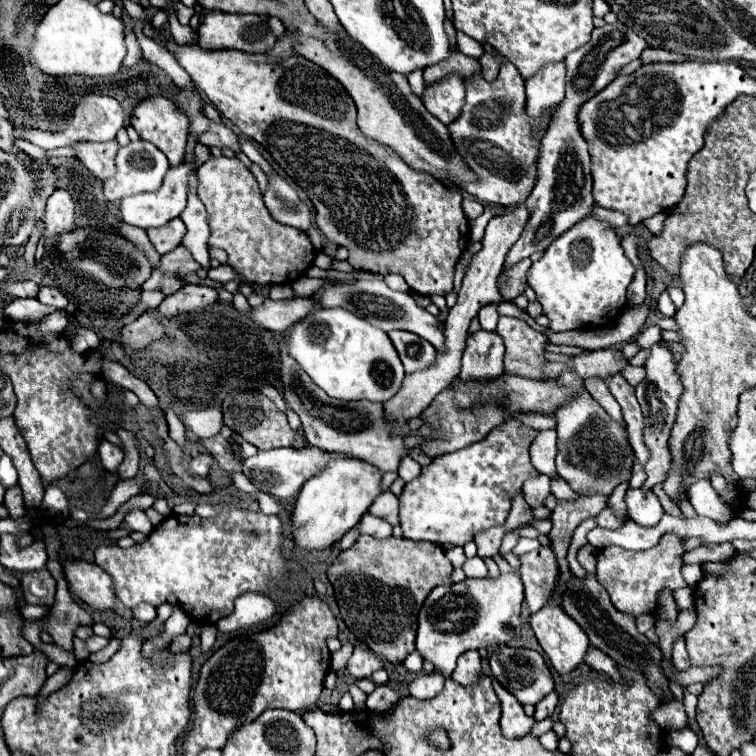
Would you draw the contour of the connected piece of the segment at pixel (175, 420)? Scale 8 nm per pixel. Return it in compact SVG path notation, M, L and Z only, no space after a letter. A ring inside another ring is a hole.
M167 409L164 412L170 438L176 440L180 446L184 446L184 444L186 444L186 430L184 424L172 410Z

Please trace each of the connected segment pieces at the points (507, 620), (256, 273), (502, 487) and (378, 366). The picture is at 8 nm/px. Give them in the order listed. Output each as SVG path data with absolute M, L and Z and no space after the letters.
M500 574L496 580L466 578L460 584L438 586L420 608L416 650L424 660L432 662L444 678L450 678L458 656L466 650L496 648L520 636L522 600L524 588L518 574Z
M210 156L198 166L196 174L198 198L206 206L212 230L208 244L222 248L228 254L228 266L232 266L248 284L292 284L310 268L314 248L308 236L270 216L254 174L238 158Z
M508 418L484 440L464 450L436 456L400 494L400 526L404 538L426 540L440 546L464 546L480 530L502 526L510 514L514 496L522 492L522 484L538 476L528 456L536 434L538 430L528 428L516 418Z
M318 308L312 314L308 314L304 320L294 324L290 328L290 342L288 342L290 354L298 360L298 364L306 370L306 374L332 398L338 400L362 400L368 398L372 402L386 402L392 398L404 380L404 368L400 364L400 358L396 356L396 348L392 346L388 334L372 324L368 324L364 318L352 316L352 312L346 312L342 308Z

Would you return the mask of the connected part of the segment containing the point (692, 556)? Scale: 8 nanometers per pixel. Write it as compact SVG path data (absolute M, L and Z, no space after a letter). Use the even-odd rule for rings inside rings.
M722 542L722 544L702 544L696 550L690 550L684 554L686 564L704 564L708 560L724 560L726 556L734 556L736 550L732 550L732 542Z

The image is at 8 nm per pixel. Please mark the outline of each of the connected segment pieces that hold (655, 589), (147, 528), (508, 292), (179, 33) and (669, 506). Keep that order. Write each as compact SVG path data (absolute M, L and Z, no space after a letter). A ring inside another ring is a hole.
M664 534L658 542L658 546L650 548L650 550L644 550L644 552L630 552L630 550L624 550L620 546L608 546L608 548L602 548L598 552L598 564L596 564L596 580L606 588L606 592L610 594L610 600L612 604L616 606L616 610L624 612L624 614L630 614L630 616L640 616L640 614L652 614L658 606L658 594L668 588L668 590L680 590L684 586L688 586L682 578L682 554L684 554L684 540L676 534Z
M138 508L130 511L126 515L124 522L131 531L138 531L145 535L149 535L154 529L154 526L147 518L145 511Z
M530 258L518 262L510 272L508 272L508 280L500 286L500 294L504 294L508 300L516 298L518 294L524 292L524 284L526 284L526 272L530 268L532 261Z
M162 8L168 14L168 24L170 24L170 32L176 40L176 44L188 44L190 38L194 38L194 32L190 30L190 26L182 26L178 22L178 18L174 18L174 12L170 8Z
M662 483L656 484L652 491L658 497L662 507L664 508L665 512L671 516L675 517L683 517L683 513L679 509L679 507L669 498L669 496L665 493L662 488Z

